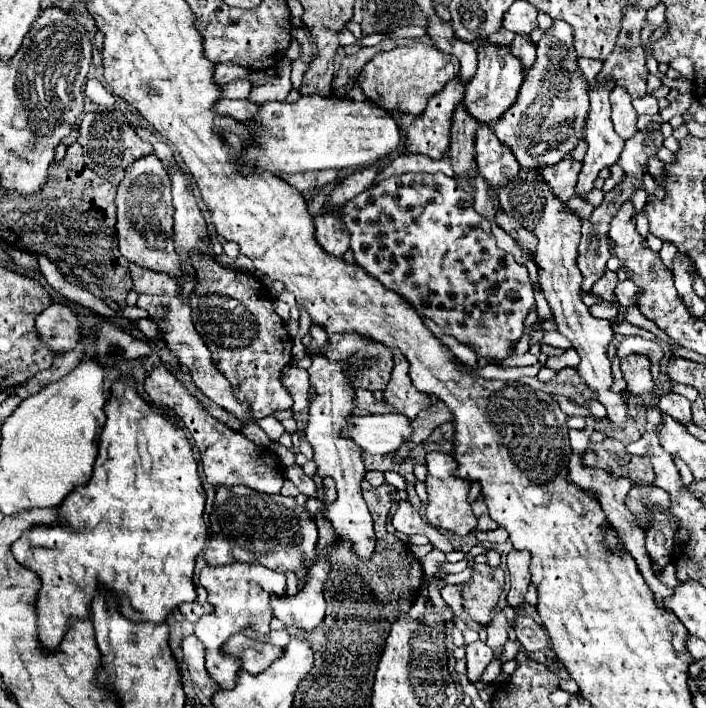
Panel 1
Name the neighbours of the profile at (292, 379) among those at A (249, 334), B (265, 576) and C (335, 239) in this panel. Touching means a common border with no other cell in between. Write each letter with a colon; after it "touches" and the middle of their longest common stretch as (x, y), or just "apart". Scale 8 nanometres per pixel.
A: touches (285, 386)
B: apart
C: apart

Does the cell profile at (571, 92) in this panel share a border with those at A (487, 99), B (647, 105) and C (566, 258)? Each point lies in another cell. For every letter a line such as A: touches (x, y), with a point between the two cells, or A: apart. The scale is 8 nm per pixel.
A: touches (512, 104)
B: apart
C: touches (530, 168)

